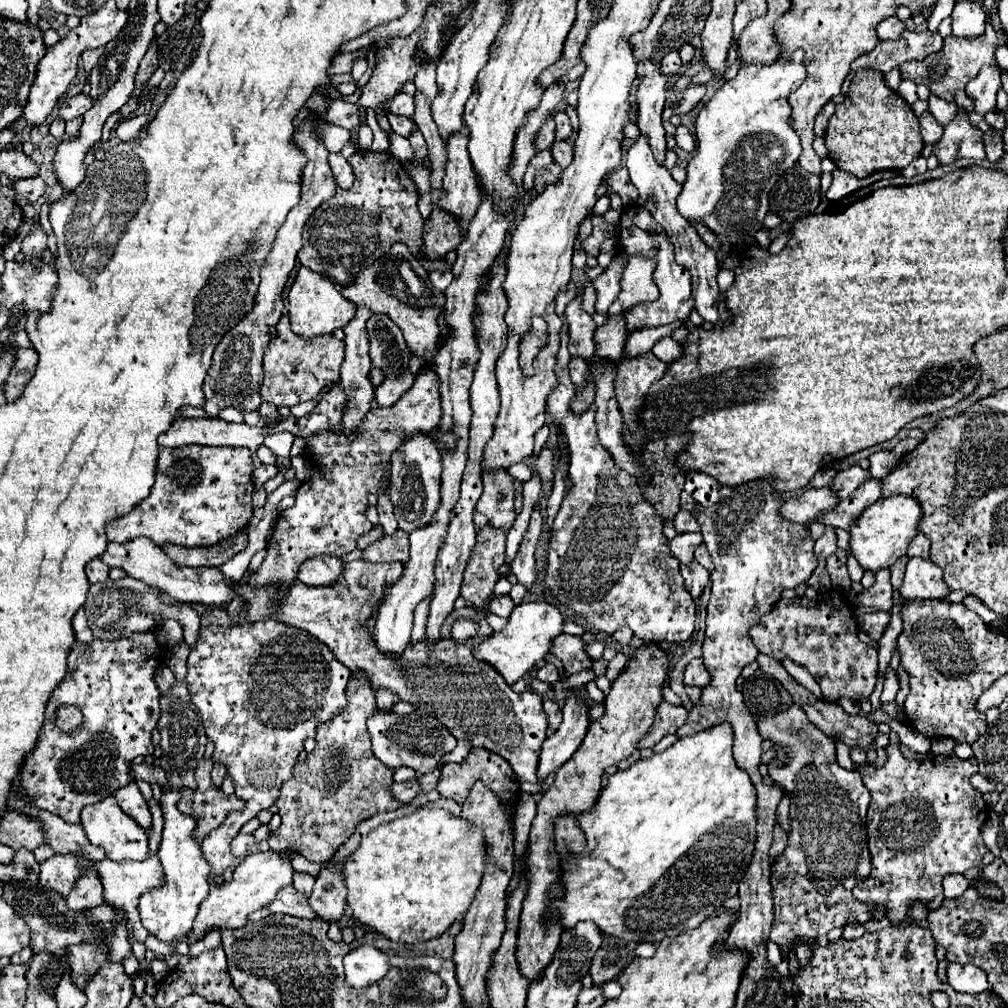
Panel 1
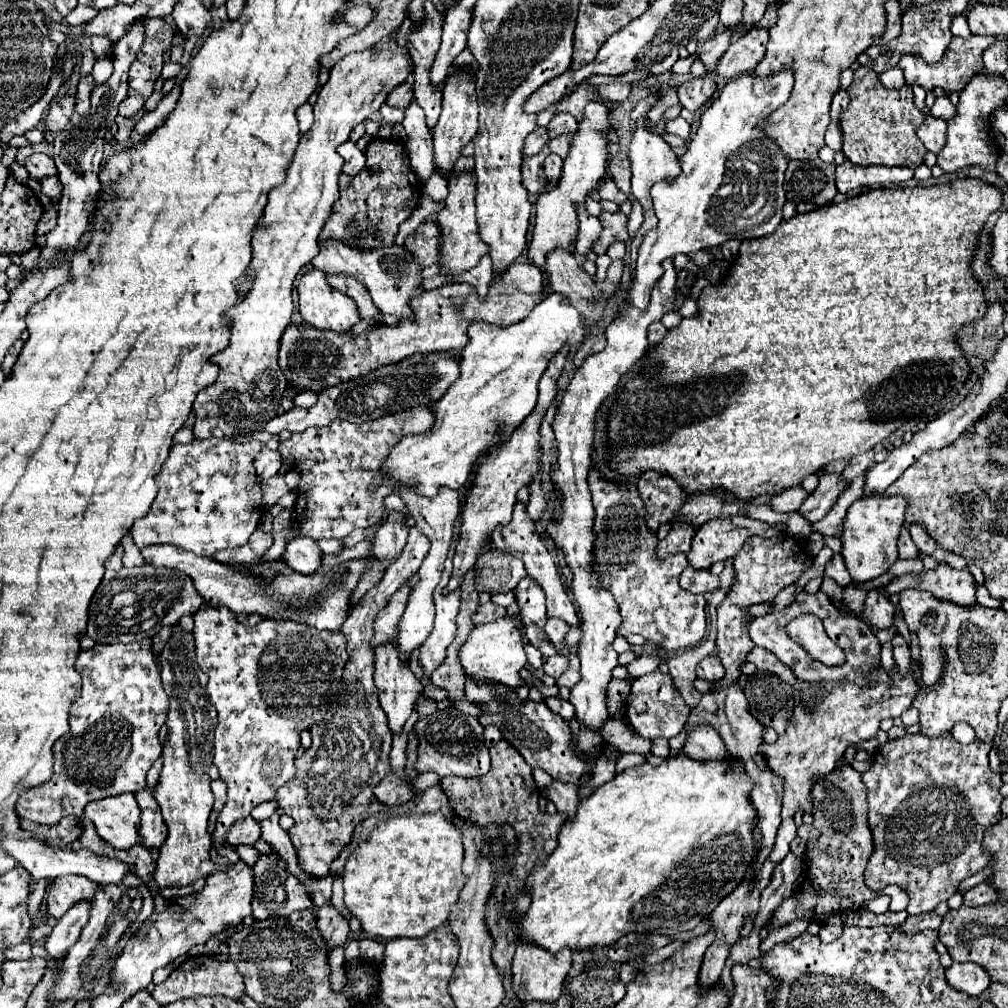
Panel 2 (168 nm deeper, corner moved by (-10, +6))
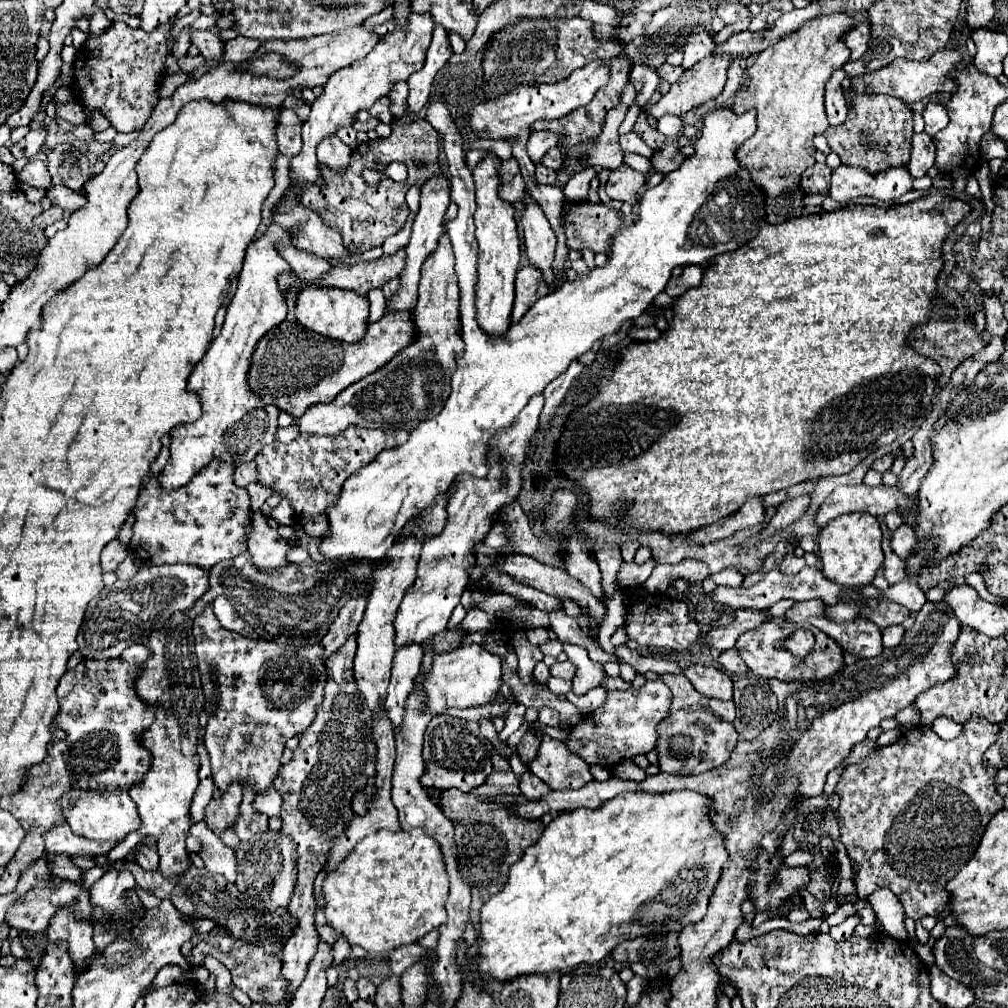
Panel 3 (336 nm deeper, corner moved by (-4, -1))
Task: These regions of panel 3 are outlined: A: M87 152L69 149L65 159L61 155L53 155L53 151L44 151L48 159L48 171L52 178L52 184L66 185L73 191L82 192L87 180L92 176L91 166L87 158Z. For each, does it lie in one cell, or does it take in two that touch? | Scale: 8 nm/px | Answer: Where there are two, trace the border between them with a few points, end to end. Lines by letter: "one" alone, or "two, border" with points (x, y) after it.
A: one

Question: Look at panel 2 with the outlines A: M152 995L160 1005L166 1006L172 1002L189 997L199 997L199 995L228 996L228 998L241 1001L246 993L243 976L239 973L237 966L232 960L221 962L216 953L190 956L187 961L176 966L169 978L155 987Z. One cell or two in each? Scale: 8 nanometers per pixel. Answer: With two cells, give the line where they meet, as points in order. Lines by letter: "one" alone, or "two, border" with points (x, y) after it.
A: one

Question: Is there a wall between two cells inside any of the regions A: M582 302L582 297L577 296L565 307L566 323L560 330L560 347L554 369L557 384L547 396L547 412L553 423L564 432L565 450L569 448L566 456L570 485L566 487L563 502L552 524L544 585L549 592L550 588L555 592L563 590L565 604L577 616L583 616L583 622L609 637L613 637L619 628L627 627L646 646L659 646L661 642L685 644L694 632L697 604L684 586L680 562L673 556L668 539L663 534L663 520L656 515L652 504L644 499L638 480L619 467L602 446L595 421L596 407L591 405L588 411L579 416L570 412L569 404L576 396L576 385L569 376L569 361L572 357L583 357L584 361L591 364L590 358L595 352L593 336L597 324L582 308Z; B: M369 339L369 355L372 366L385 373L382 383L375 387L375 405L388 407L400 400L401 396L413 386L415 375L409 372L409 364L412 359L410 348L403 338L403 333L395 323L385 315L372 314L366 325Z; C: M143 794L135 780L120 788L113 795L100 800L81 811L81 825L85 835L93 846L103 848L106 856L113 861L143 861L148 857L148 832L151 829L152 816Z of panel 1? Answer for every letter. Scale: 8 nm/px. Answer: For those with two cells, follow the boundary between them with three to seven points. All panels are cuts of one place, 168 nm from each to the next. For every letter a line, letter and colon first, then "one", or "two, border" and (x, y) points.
A: two, border (565, 326), (568, 336), (567, 348), (572, 356)
B: one
C: two, border (113, 795), (116, 803), (140, 827), (148, 831)

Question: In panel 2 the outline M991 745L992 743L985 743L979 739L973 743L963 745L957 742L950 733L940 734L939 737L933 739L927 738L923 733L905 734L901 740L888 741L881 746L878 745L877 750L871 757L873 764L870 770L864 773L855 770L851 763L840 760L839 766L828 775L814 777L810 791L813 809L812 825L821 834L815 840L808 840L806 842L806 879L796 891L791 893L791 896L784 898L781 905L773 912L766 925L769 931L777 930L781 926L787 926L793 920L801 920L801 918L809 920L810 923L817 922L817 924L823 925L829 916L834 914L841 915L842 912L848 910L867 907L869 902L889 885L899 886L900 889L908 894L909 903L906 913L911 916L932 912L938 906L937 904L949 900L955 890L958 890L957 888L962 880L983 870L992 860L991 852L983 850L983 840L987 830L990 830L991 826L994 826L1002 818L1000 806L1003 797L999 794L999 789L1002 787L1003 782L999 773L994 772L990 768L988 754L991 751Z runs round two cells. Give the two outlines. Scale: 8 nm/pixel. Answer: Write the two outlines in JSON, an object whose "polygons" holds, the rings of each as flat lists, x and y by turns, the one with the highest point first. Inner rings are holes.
{"polygons":[[[923,733,905,734,901,740,888,741,881,746,878,745,877,750,871,757,873,764,870,770,862,773,862,780,867,788,868,822,874,843,873,854,871,854,871,859,869,859,864,872,864,879,869,890,879,893,886,886,899,886,909,897,906,913,911,916,921,915,934,911,935,907,938,906,937,904,949,900,955,890,958,890,957,888,962,880,983,870,991,863,992,854,983,850,983,840,987,830,990,830,991,826,994,826,1002,818,1000,806,1003,800,1002,795,999,794,999,789,1003,784,1001,776,990,768,988,754,991,751,991,745,992,743,985,743,979,739,973,743,963,745,957,742,950,733,940,734,939,737,933,739,927,738]],[[840,761,839,766,828,775,812,779,812,825,821,834,815,840,806,842,806,879,773,912,766,925,769,931,801,918,823,925,829,916,865,908,878,896,878,893,867,888,864,879,865,868,874,849,868,822,867,788,862,773,855,770,851,763]]]}

